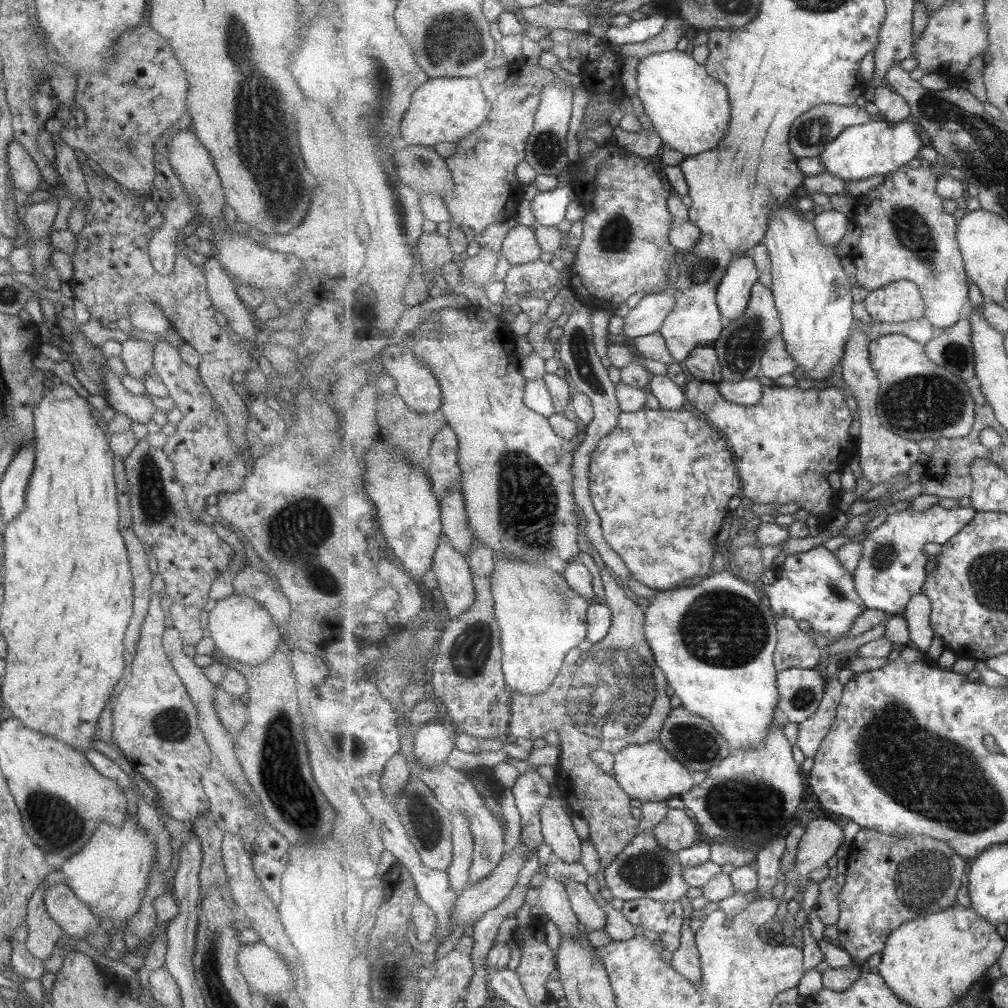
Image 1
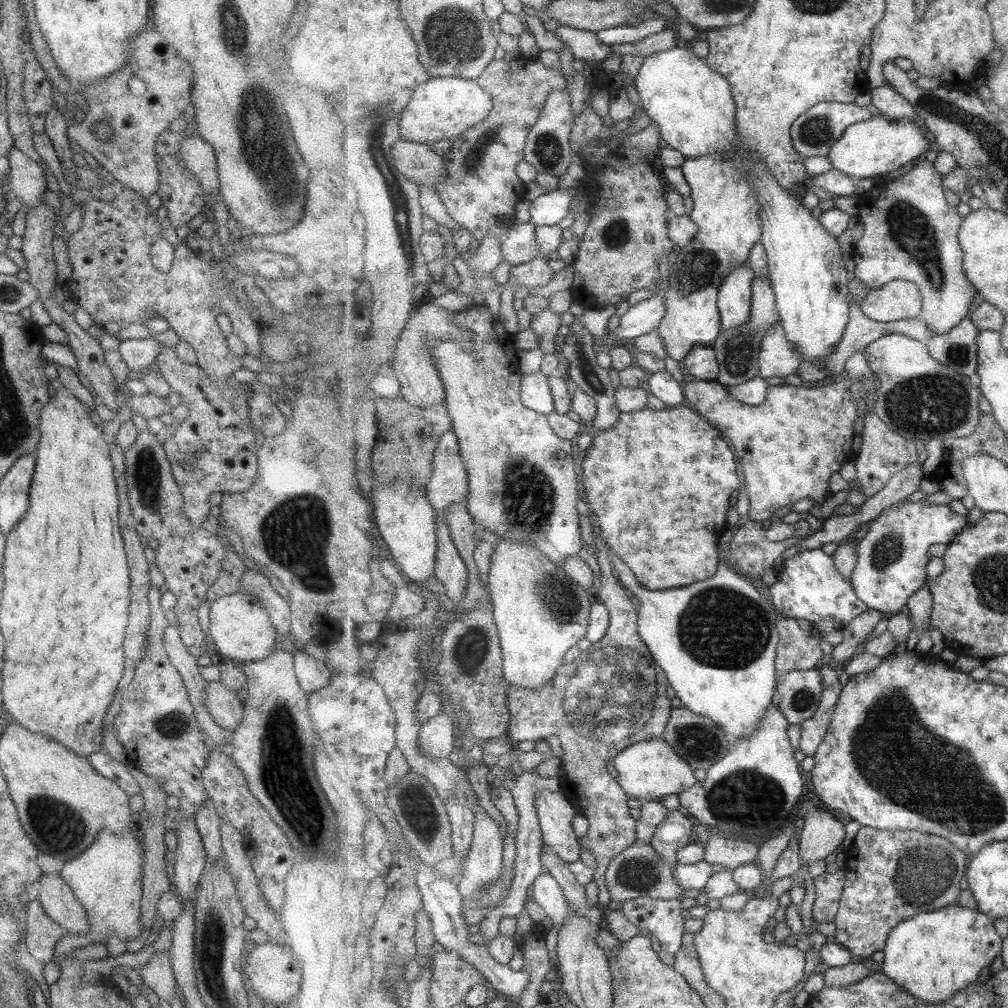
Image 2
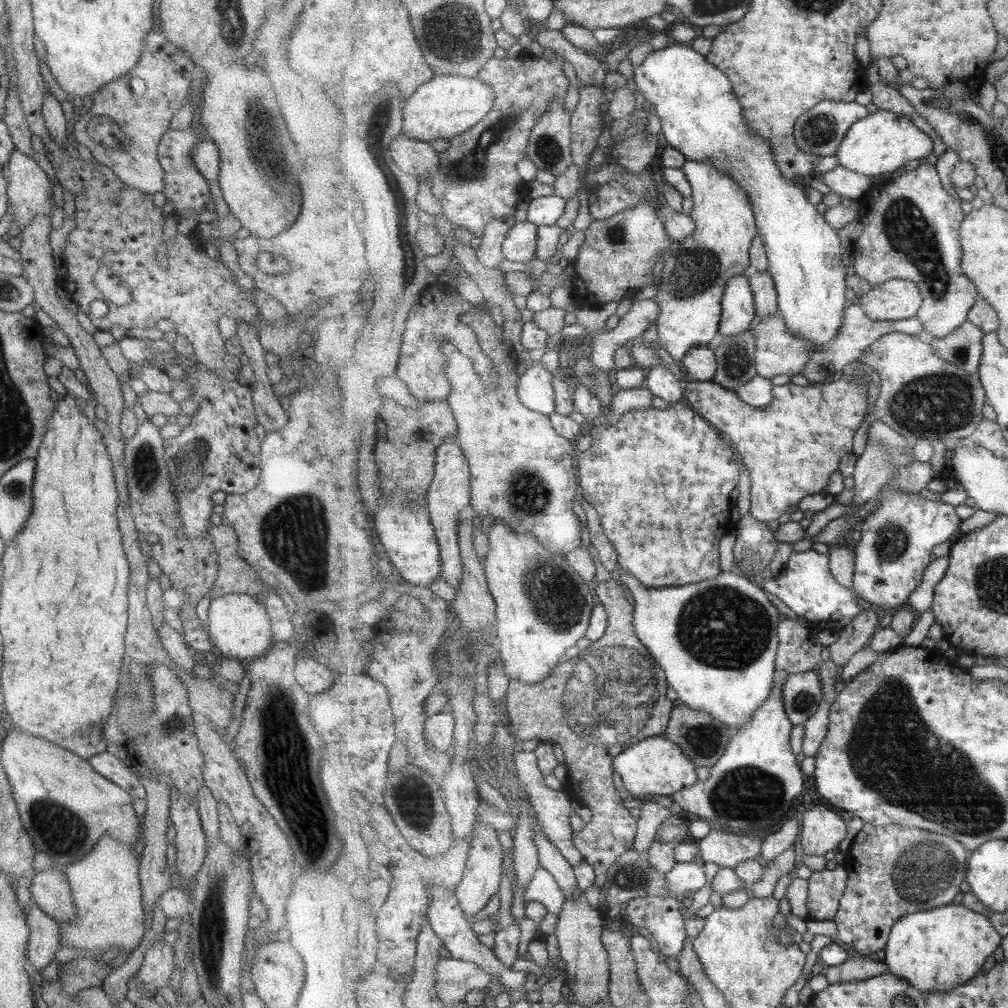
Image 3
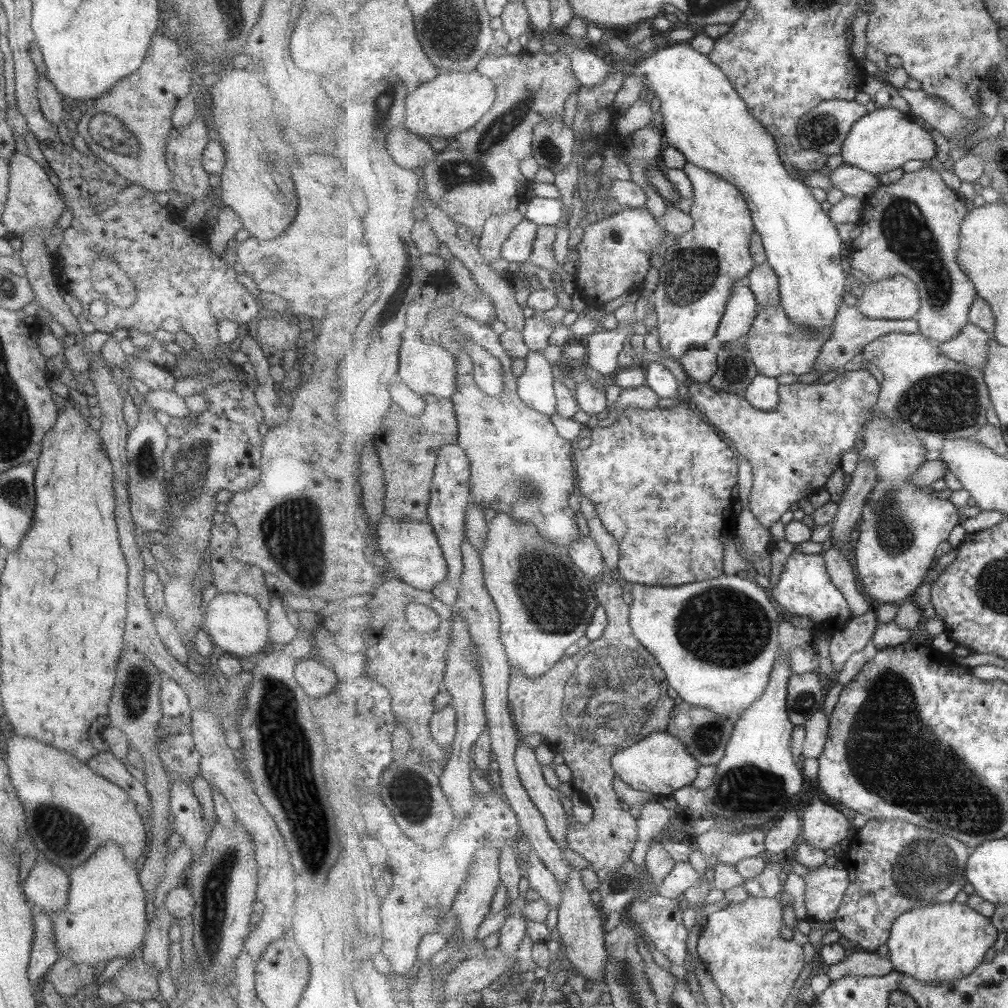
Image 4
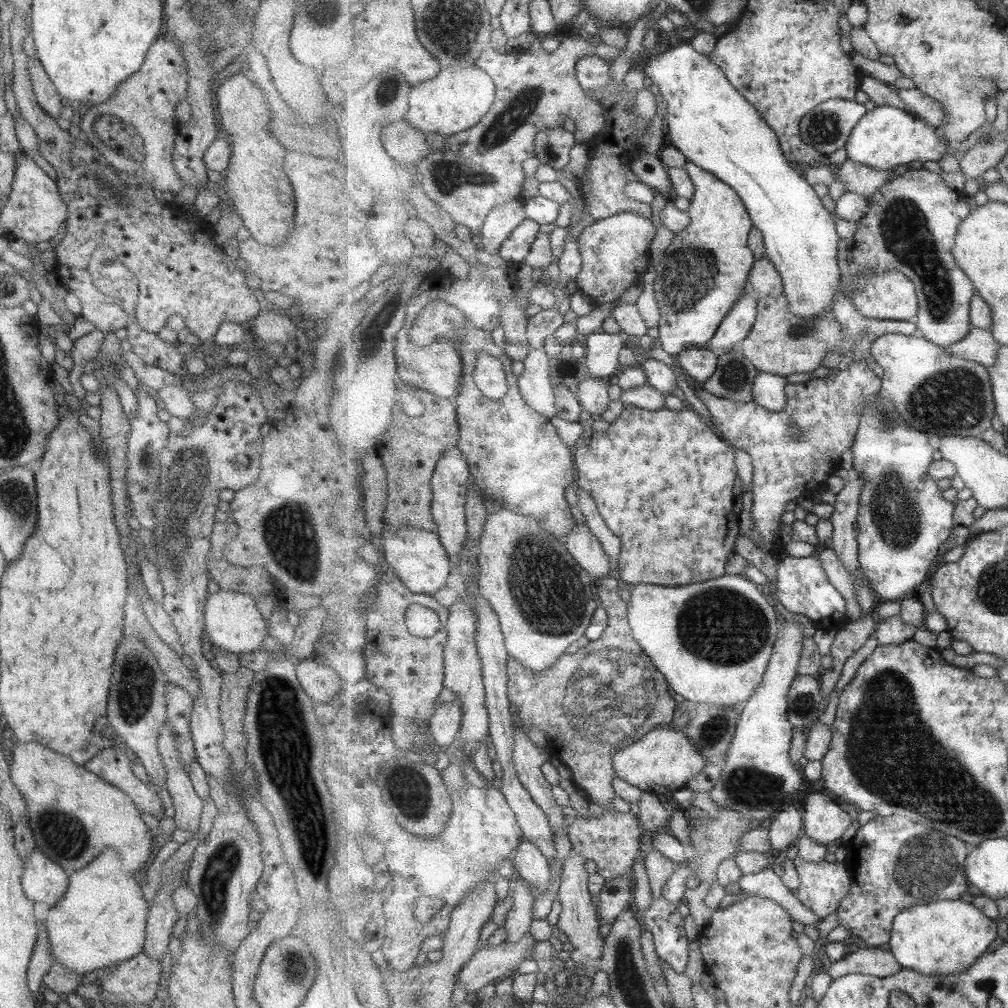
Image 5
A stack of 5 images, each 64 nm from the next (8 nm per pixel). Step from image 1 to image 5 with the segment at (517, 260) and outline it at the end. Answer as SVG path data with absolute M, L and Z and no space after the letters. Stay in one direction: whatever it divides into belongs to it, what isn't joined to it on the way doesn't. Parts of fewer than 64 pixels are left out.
M529 218L525 219L513 232L509 240L501 247L499 254L509 263L525 265L533 243L539 234L539 223Z

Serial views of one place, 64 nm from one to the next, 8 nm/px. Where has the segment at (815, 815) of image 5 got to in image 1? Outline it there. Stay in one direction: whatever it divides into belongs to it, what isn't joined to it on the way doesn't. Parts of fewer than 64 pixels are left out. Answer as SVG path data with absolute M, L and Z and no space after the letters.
M824 815L808 825L796 856L797 866L782 876L786 882L785 902L795 899L813 870L825 867L843 843L844 828L839 826L836 817Z

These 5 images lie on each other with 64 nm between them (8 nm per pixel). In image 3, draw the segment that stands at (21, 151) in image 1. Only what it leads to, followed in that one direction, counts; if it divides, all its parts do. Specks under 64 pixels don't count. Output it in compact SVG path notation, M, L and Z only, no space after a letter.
M13 149L9 162L6 164L5 173L7 175L6 196L8 198L8 206L12 206L13 215L10 226L24 227L29 224L33 215L39 213L51 216L51 208L53 208L52 184L43 173L43 169L35 162L35 159L21 154L18 150Z

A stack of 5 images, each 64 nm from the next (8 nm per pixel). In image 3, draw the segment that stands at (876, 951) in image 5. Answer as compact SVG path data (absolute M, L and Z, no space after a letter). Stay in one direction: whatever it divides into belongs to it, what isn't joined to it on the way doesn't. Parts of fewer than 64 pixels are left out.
M858 954L851 957L845 964L828 967L826 977L830 984L847 982L851 980L863 980L881 973L887 973L886 961L879 961L871 955Z

